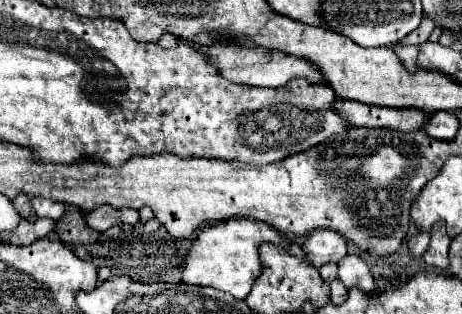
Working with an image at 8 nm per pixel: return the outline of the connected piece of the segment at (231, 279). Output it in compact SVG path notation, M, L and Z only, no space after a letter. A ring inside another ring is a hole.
M231 218L197 230L197 238L193 238L191 248L185 256L183 282L197 286L213 286L217 290L229 292L235 298L245 298L253 282L261 274L261 262L257 254L261 242L279 244L281 248L287 248L291 254L303 258L303 250L299 248L299 244L289 244L289 240L271 226L263 222L253 222L249 218Z

